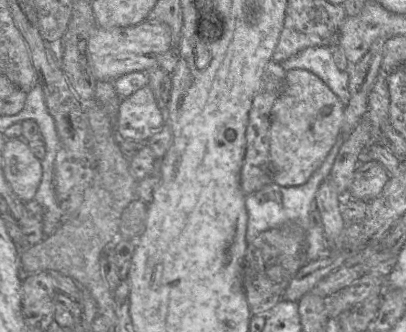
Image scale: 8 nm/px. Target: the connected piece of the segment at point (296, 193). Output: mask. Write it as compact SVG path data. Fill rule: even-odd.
M340 134L324 162L305 184L296 187L282 187L271 182L258 192L246 196L245 206L248 214L246 239L248 243L252 242L263 231L287 224L298 225L304 231L307 229L309 215L311 209L314 207L316 193L322 182L329 177L335 158L344 139L345 137L342 137Z

